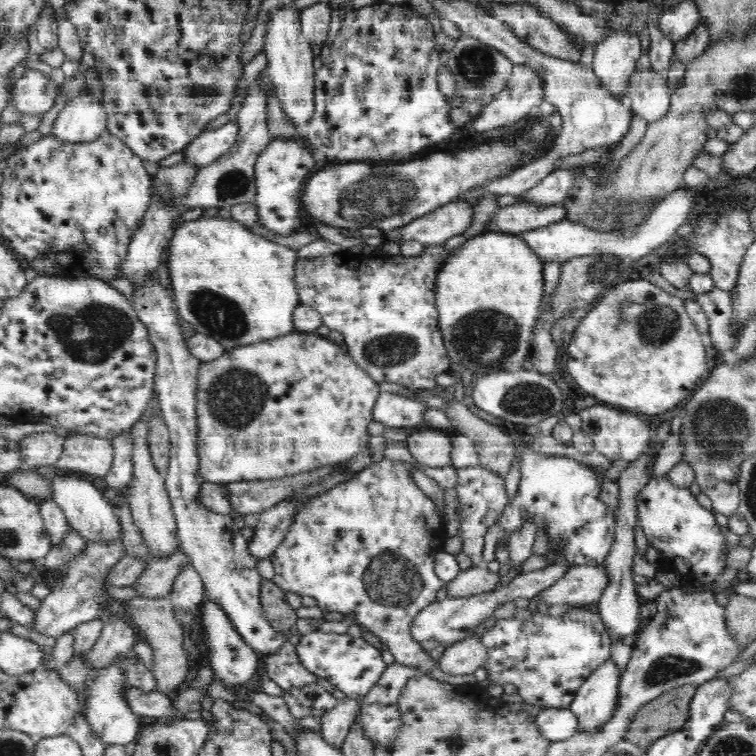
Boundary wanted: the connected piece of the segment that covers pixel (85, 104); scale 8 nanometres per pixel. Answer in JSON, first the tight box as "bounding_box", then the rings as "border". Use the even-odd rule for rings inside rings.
{"bounding_box":[48,87,108,143],"border":[[[85,87],[78,96],[68,98],[48,135],[56,135],[60,141],[75,143],[94,140],[104,131],[108,130],[103,103]]]}

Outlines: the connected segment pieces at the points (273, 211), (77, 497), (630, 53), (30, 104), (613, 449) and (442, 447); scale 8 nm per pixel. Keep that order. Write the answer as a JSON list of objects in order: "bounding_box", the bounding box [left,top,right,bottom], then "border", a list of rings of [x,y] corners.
[{"bounding_box":[253,138,317,236],"border":[[[290,138],[271,139],[268,146],[260,153],[256,162],[256,192],[253,204],[258,213],[259,224],[282,236],[290,236],[302,230],[300,212],[302,212],[301,187],[306,179],[317,170],[315,152],[308,141]]]},{"bounding_box":[51,475,121,541],"border":[[[56,475],[51,480],[53,502],[65,513],[70,527],[85,541],[115,541],[121,537],[120,520],[114,515],[115,498],[110,498],[90,481],[76,475]]]},{"bounding_box":[591,31,642,99],"border":[[[615,31],[595,44],[591,61],[600,84],[618,99],[625,99],[628,80],[638,70],[636,61],[642,56],[642,44],[637,34]]]},{"bounding_box":[9,69,58,115],"border":[[[28,69],[16,80],[9,97],[12,108],[22,115],[42,114],[53,107],[54,98],[58,96],[58,84],[37,69]]]},{"bounding_box":[580,404,651,463],"border":[[[596,404],[596,406],[590,406],[590,408],[582,410],[580,417],[582,417],[581,431],[590,436],[594,449],[601,455],[605,455],[609,460],[622,459],[631,463],[647,452],[648,445],[651,442],[650,428],[636,414],[620,412],[616,408]]]},{"bounding_box":[406,428,453,468],"border":[[[428,428],[406,438],[406,447],[419,465],[440,468],[453,466],[451,432]]]}]

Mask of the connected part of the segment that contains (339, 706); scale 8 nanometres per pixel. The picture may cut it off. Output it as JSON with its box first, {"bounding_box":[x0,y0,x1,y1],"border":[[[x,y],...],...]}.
{"bounding_box":[321,695,361,748],"border":[[[346,695],[338,699],[336,706],[321,716],[321,737],[336,748],[341,748],[351,724],[358,718],[361,709],[360,699]]]}

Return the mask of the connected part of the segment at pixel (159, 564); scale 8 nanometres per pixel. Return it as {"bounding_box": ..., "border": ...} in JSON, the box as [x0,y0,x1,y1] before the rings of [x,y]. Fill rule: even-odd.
{"bounding_box":[132,549,191,598],"border":[[[180,549],[167,557],[150,556],[140,578],[132,584],[138,596],[164,598],[173,589],[173,584],[182,572],[182,566],[191,564],[190,555]]]}

